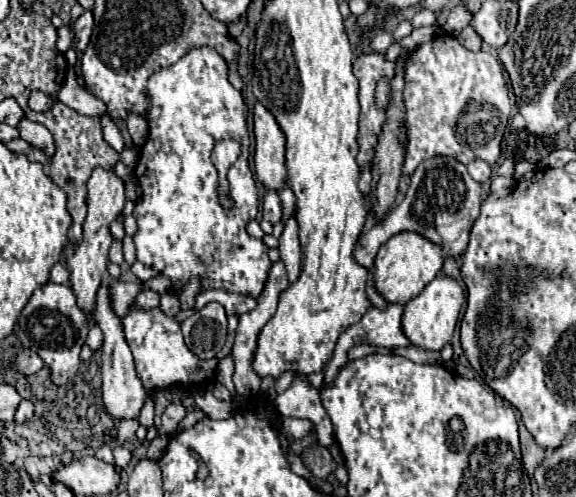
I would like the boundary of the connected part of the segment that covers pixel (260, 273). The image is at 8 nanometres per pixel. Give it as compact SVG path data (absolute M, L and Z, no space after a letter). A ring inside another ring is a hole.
M209 46L193 48L173 66L159 70L149 78L149 108L145 120L149 124L147 142L141 148L135 174L141 186L141 200L133 208L133 218L137 220L137 234L133 236L137 248L137 260L145 266L153 266L161 276L173 282L171 292L181 294L187 282L197 278L201 282L199 294L205 290L229 290L231 294L247 294L257 298L265 288L269 278L271 260L269 248L263 240L257 240L247 234L247 224L255 220L259 210L259 192L249 168L249 132L245 124L245 102L239 90L227 80L229 68L227 62ZM219 140L237 140L241 144L239 160L229 168L229 198L233 200L231 208L221 206L219 202L219 174L211 164L209 156L213 144Z

